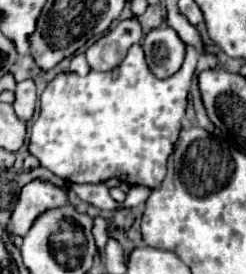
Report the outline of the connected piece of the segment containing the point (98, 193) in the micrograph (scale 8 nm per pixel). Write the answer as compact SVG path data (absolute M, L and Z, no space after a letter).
M97 183L97 185L71 185L71 191L85 203L91 203L99 209L107 209L107 211L113 211L113 209L119 209L121 203L117 203L111 195L109 195L109 189L105 187L105 183Z

